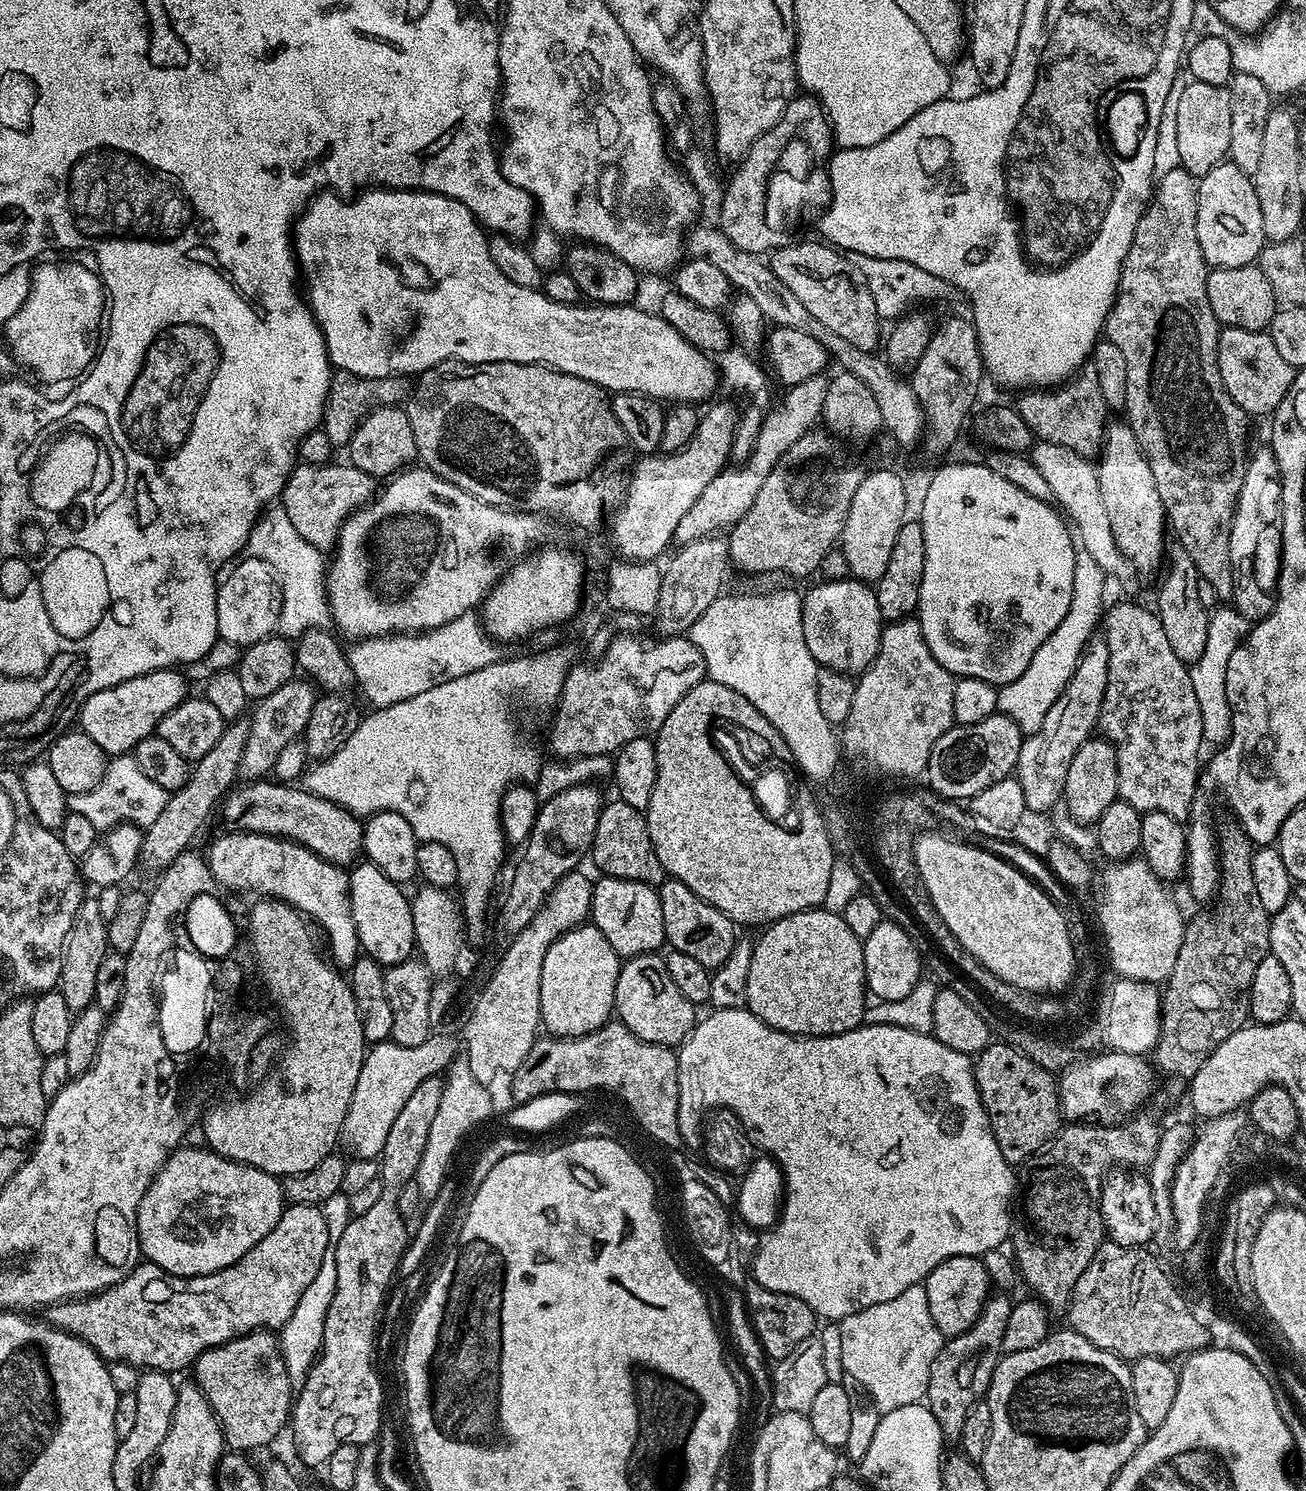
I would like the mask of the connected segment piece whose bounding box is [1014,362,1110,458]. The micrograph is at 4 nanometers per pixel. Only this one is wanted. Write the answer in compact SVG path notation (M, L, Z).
M1091 362L1055 390L1024 390L1017 396L1020 397L1014 401L1016 413L1030 426L1033 437L1066 446L1074 454L1099 457L1110 409L1102 398L1102 386L1098 386L1098 370L1094 370Z

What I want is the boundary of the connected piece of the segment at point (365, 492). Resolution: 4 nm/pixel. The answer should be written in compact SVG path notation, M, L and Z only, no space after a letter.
M329 462L327 464L297 463L284 483L282 507L286 510L294 530L318 551L328 554L335 549L336 540L345 520L358 508L365 507L378 491L377 477L358 470L352 464Z

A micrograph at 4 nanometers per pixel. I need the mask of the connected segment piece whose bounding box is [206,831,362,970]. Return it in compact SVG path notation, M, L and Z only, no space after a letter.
M225 831L223 835L206 851L206 863L212 871L213 881L219 887L221 884L236 892L260 892L256 894L264 898L285 900L291 908L299 908L309 917L316 916L317 922L328 931L335 967L351 970L362 949L354 930L354 914L350 910L348 872L341 865L326 862L306 845L294 840L249 832Z

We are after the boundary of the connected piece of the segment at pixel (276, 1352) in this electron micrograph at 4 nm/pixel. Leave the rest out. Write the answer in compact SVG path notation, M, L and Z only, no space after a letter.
M275 1331L247 1332L244 1336L234 1338L225 1344L208 1348L196 1359L195 1372L195 1383L207 1386L208 1402L220 1422L224 1443L231 1451L250 1454L254 1446L269 1446L283 1428L285 1431L292 1415L294 1385L290 1382L290 1374L286 1370L286 1362L282 1358L280 1342Z

